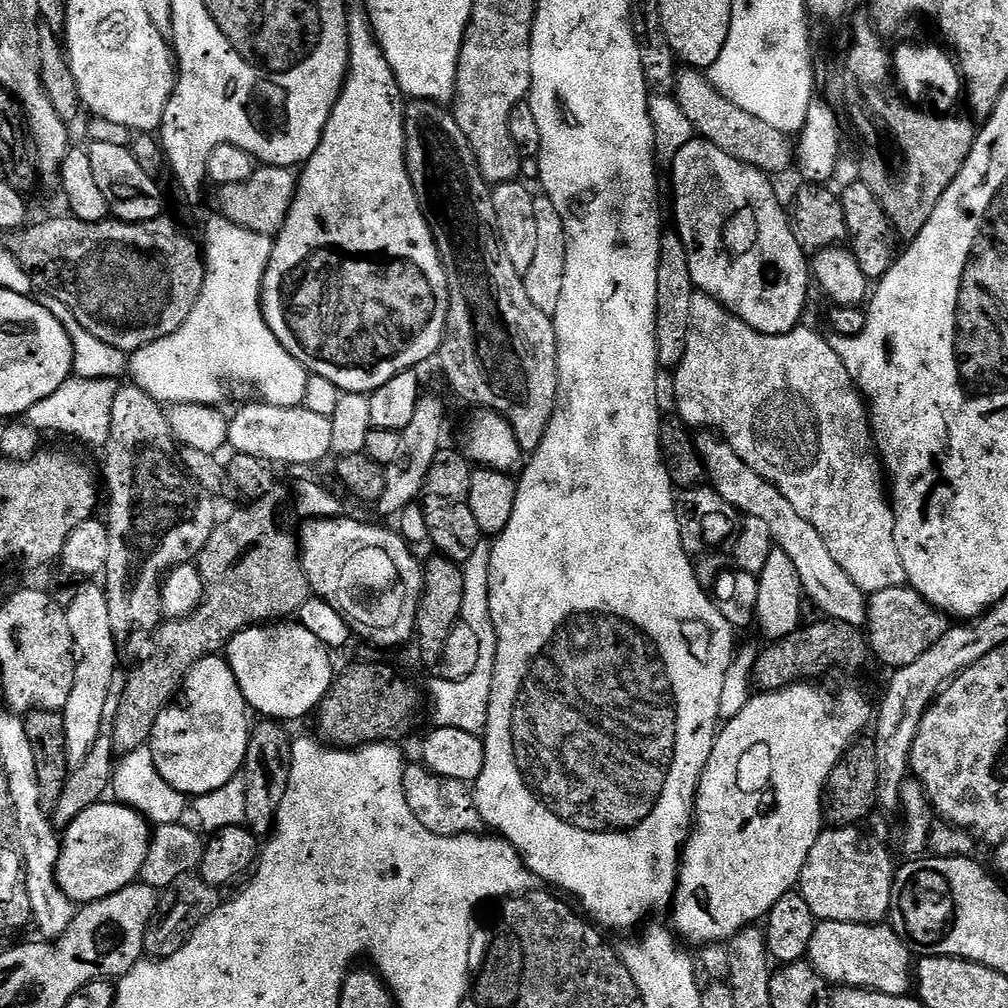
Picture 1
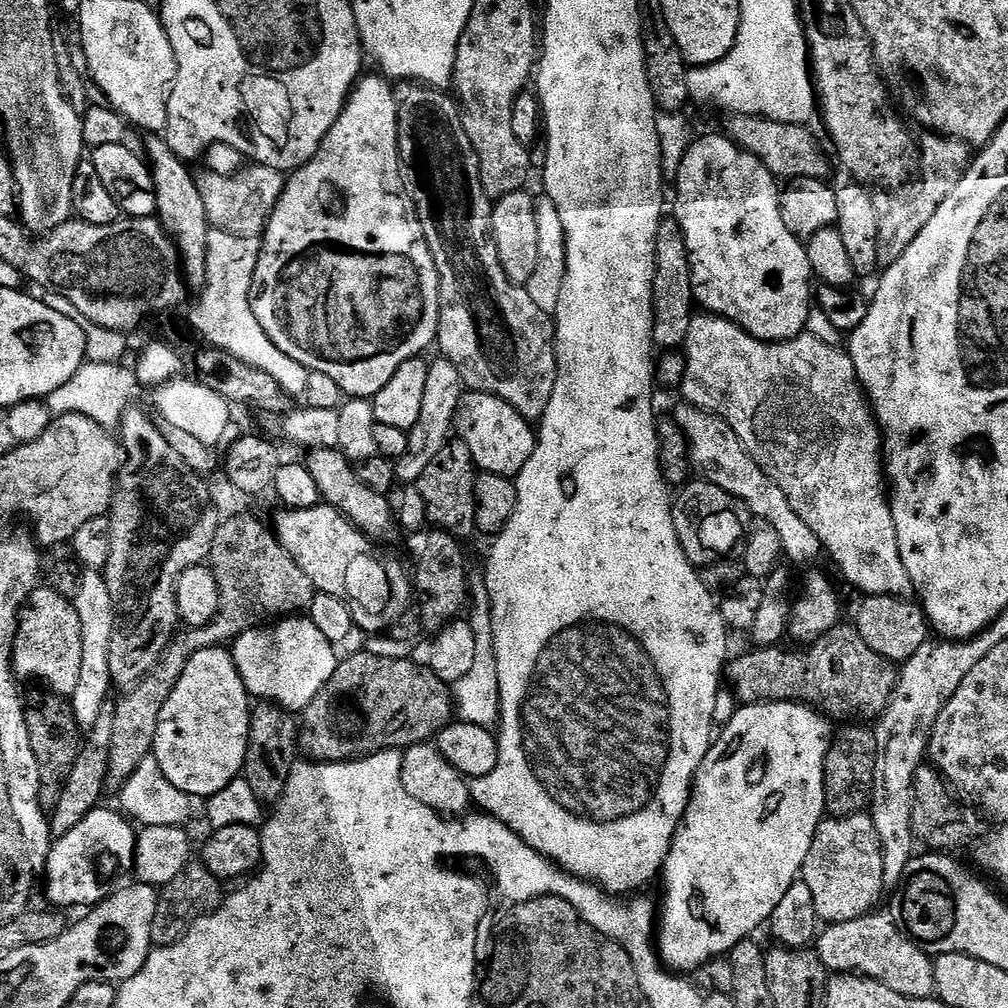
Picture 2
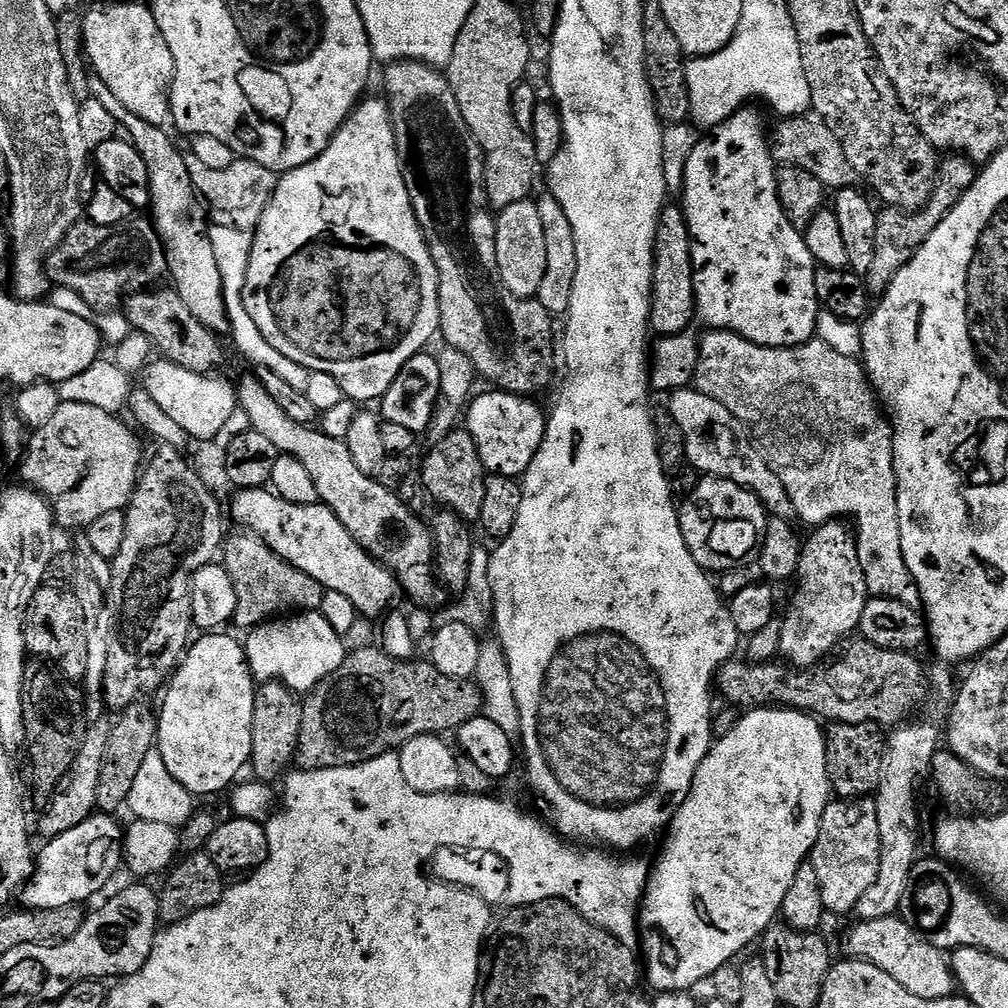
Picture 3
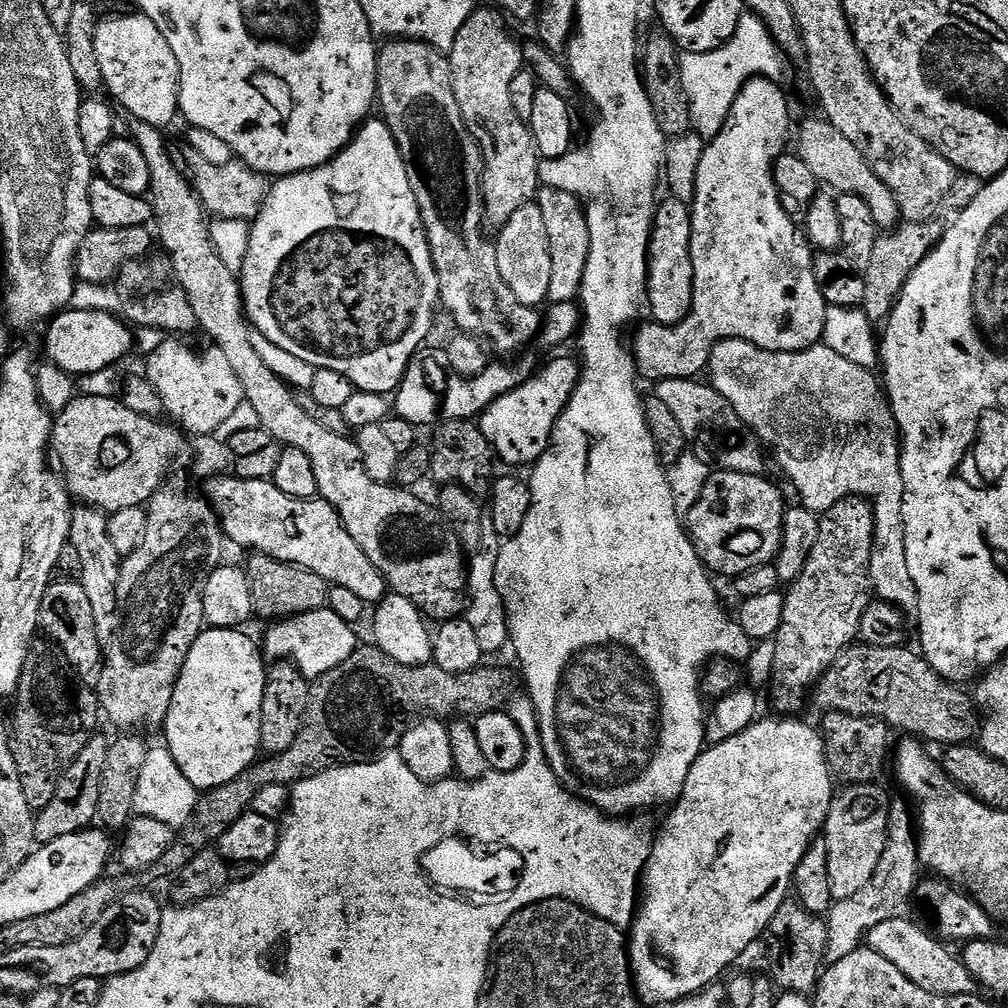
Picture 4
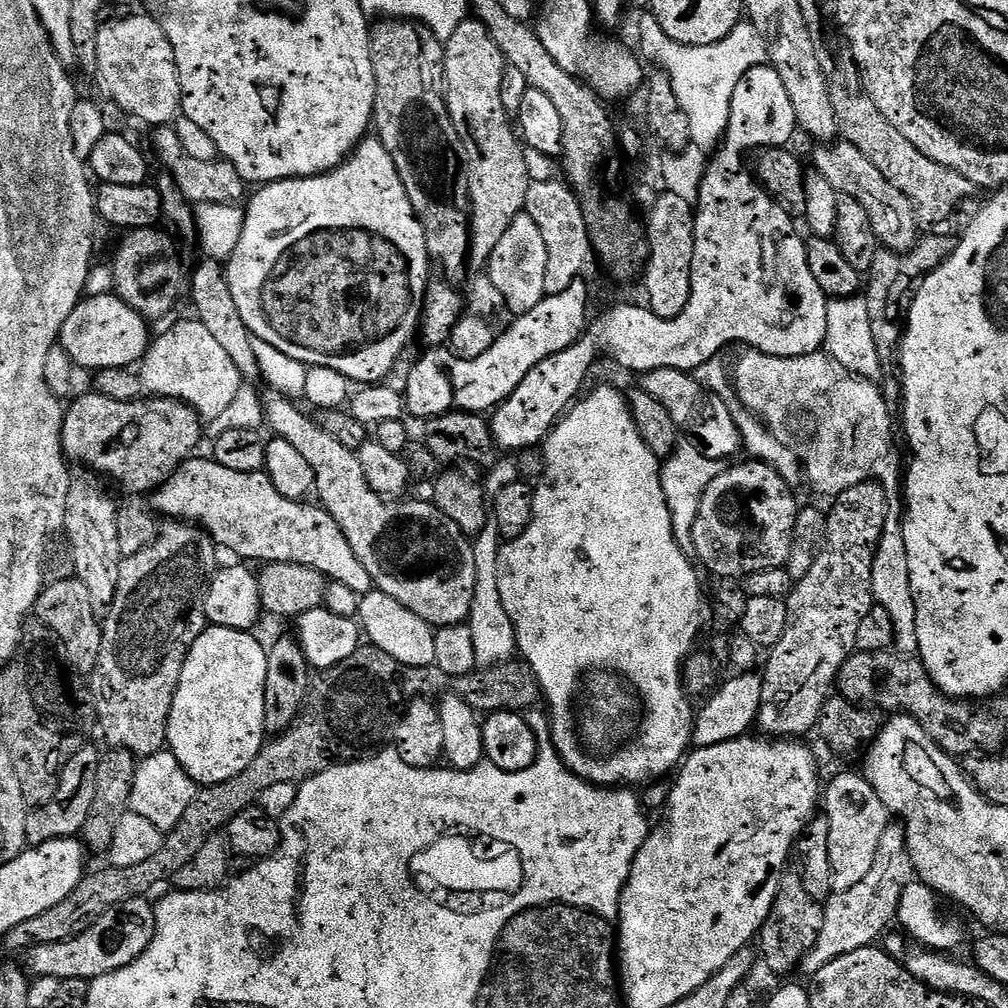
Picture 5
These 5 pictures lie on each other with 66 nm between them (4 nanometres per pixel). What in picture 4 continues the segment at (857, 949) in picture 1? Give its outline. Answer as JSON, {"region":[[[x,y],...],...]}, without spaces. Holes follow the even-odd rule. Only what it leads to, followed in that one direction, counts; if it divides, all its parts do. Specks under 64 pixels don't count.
{"region":[[[897,918],[881,922],[870,930],[866,937],[867,947],[873,949],[886,958],[895,969],[914,982],[914,986],[920,986],[930,994],[939,996],[970,996],[977,991],[978,985],[972,979],[972,975],[966,970],[959,955],[951,956],[948,953],[949,945],[941,942],[931,931],[919,928],[912,920]]]}

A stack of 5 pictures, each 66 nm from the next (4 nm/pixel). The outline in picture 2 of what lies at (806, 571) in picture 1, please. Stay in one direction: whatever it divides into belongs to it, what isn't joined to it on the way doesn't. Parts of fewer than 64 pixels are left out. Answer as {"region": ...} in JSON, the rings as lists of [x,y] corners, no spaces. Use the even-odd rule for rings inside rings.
{"region":[[[680,402],[674,419],[688,439],[688,456],[692,460],[693,469],[714,486],[734,494],[734,498],[741,500],[757,521],[774,526],[774,530],[778,530],[782,538],[784,556],[787,559],[792,559],[796,564],[804,564],[822,552],[822,545],[814,530],[810,530],[810,526],[806,526],[802,518],[798,518],[794,506],[790,506],[790,498],[782,494],[782,486],[778,486],[778,482],[774,482],[774,478],[767,476],[762,466],[754,462],[754,458],[748,453],[746,446],[742,446],[738,434],[734,434],[724,417],[696,408],[690,403]]]}

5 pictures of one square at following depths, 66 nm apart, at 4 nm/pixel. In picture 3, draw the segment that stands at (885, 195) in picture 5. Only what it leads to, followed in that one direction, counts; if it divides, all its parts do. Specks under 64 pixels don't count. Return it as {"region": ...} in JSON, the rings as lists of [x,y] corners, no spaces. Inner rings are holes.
{"region":[[[803,115],[789,116],[779,121],[780,125],[777,126],[776,133],[771,133],[770,136],[773,160],[780,166],[807,170],[809,174],[814,174],[814,178],[824,183],[825,189],[839,190],[853,187],[858,177],[842,142],[838,142],[836,135],[824,125],[823,120],[808,119],[807,115]]]}

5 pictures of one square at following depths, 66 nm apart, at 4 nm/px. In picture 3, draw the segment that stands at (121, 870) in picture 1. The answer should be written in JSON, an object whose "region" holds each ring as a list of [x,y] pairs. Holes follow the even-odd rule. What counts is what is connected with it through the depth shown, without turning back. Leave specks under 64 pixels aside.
{"region":[[[93,814],[82,826],[66,830],[58,838],[47,841],[38,852],[32,879],[22,889],[24,908],[54,910],[62,906],[83,905],[83,900],[96,896],[122,868],[124,858],[124,828],[108,814]]]}

